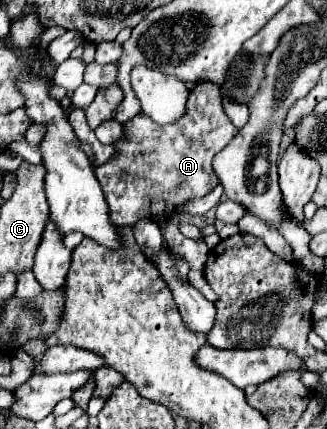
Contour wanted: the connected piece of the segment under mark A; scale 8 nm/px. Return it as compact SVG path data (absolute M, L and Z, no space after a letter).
M199 83L191 89L187 113L181 121L157 125L141 113L123 125L127 139L119 141L117 155L95 171L109 203L111 219L119 227L133 227L139 217L173 217L179 205L203 197L217 187L219 179L211 161L237 133L219 97L217 85Z

